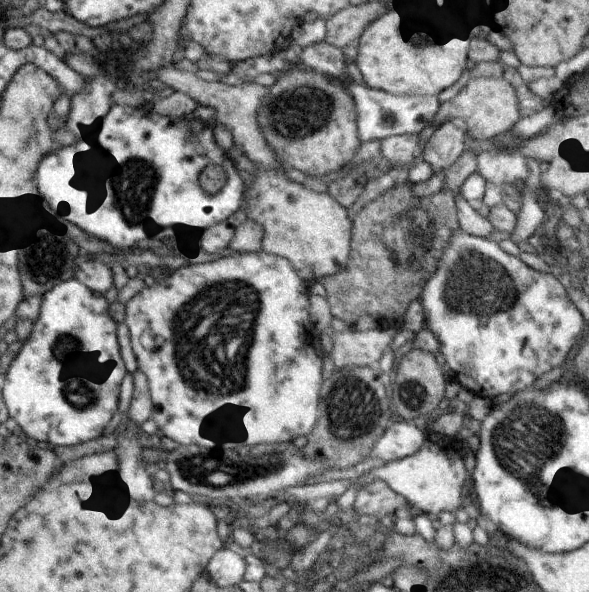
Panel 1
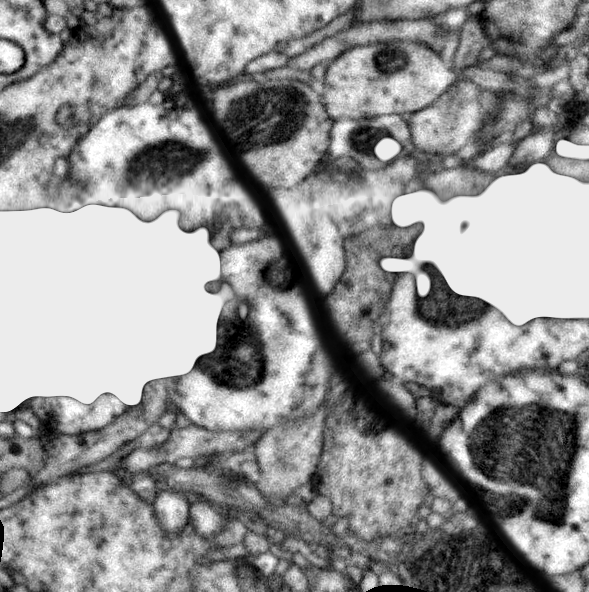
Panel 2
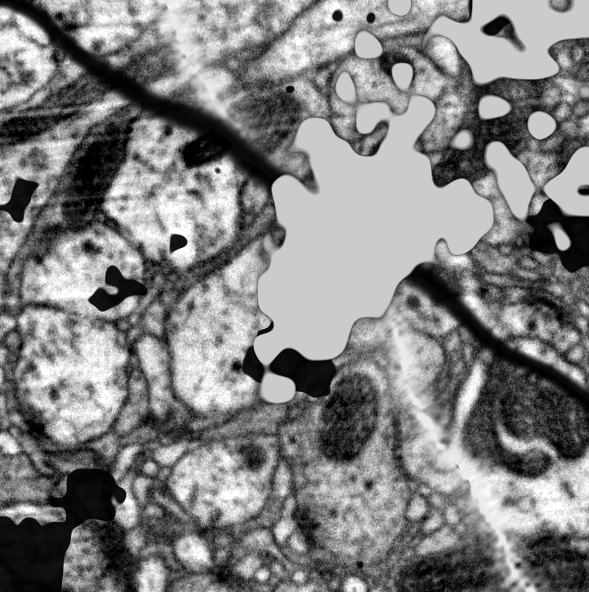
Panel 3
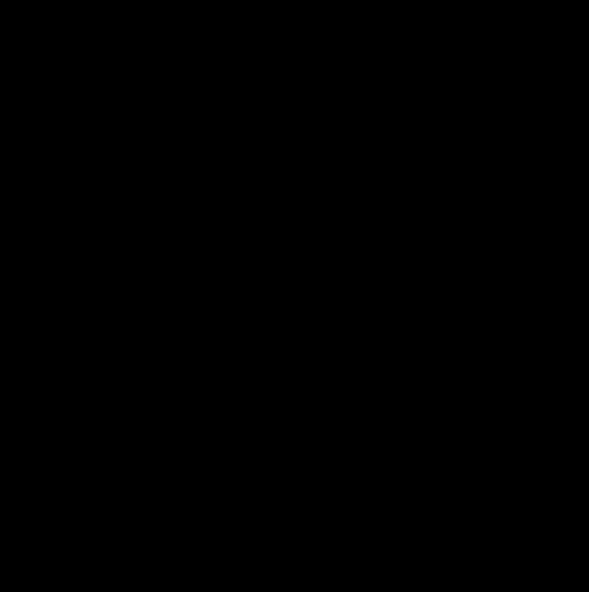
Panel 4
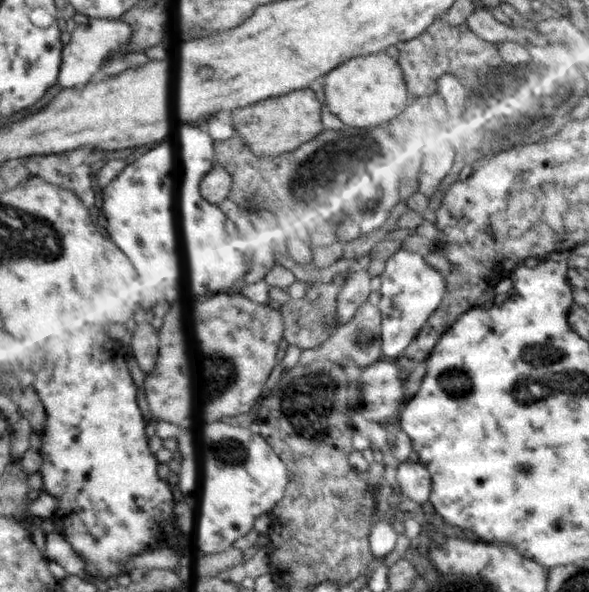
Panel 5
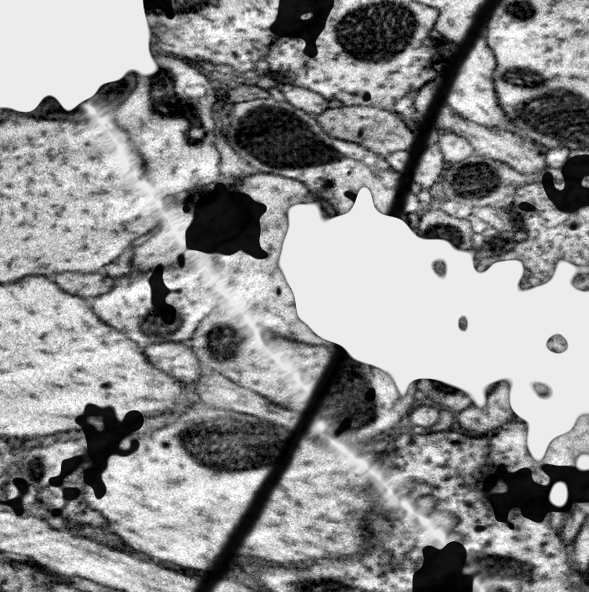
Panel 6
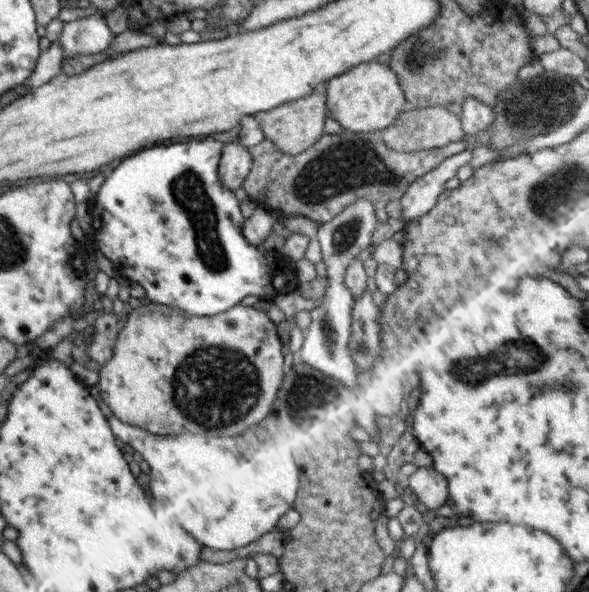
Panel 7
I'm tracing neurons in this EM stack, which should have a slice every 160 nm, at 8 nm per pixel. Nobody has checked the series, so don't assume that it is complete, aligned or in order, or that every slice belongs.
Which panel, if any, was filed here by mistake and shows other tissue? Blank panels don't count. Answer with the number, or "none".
6

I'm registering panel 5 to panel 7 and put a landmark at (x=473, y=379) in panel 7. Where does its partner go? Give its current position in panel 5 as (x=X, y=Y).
(x=461, y=381)

